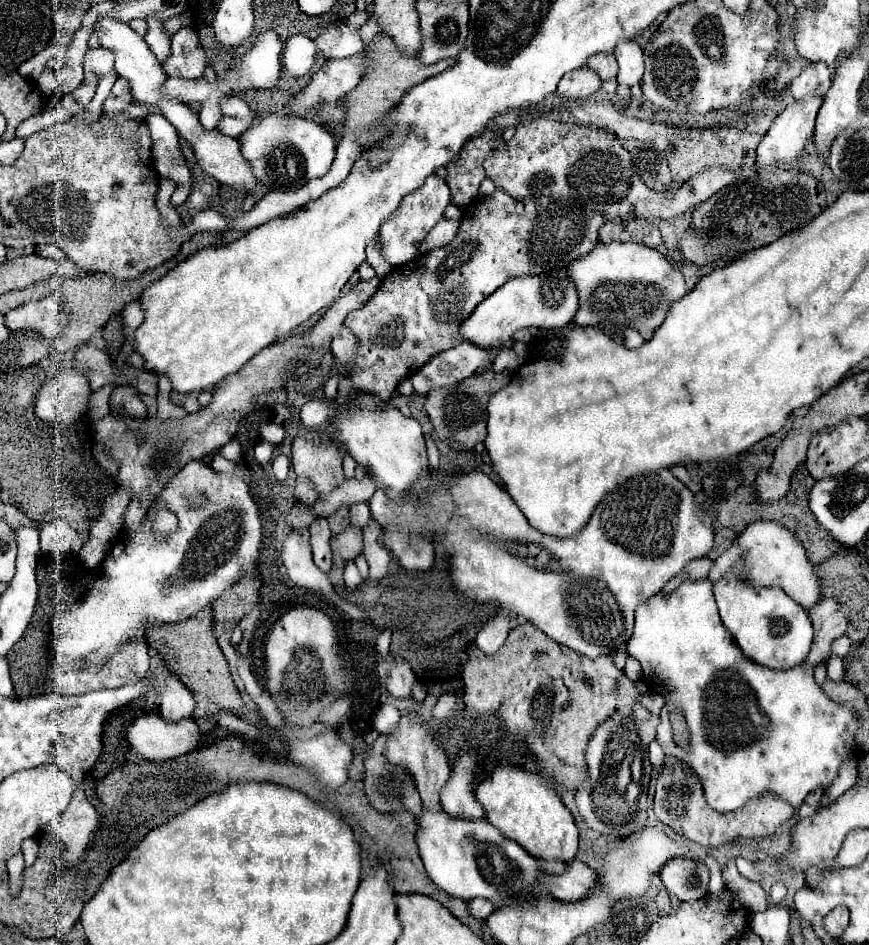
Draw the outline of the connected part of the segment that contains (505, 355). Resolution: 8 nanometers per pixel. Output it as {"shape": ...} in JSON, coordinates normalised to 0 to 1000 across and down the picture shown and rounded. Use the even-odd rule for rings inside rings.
{"shape":[[[579,368],[567,381],[567,392],[579,394],[581,389],[597,389],[600,385],[602,385],[602,381],[590,372],[590,368]]]}

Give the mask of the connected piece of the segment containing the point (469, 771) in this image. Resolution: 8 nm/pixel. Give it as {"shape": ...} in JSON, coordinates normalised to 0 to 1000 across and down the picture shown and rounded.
{"shape":[[[533,798],[519,817],[517,828],[510,834],[507,842],[507,855],[521,863],[521,866],[535,866],[535,868],[549,868],[556,866],[556,855],[547,849],[544,840],[544,815],[547,815],[547,800]]]}

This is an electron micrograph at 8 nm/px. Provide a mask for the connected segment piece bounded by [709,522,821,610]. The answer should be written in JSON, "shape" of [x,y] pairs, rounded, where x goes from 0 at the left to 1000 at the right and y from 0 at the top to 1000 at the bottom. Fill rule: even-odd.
{"shape":[[[894,552],[862,554],[850,565],[850,569],[843,574],[843,578],[823,593],[816,605],[816,614],[825,618],[830,610],[834,610],[837,605],[846,605],[846,603],[855,605],[857,614],[864,620],[899,620],[906,626],[906,631],[910,631],[917,639],[922,639],[929,646],[933,646],[942,637],[945,618],[936,605],[933,595],[929,593],[924,576],[913,567],[913,563],[908,563]]]}

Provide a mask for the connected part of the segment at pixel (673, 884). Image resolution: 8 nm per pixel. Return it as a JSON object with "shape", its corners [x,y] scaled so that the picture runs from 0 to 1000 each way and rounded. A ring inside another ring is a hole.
{"shape":[[[793,908],[770,910],[770,914],[761,919],[758,927],[763,931],[763,938],[786,954],[802,952],[814,946],[816,921],[804,910]]]}

